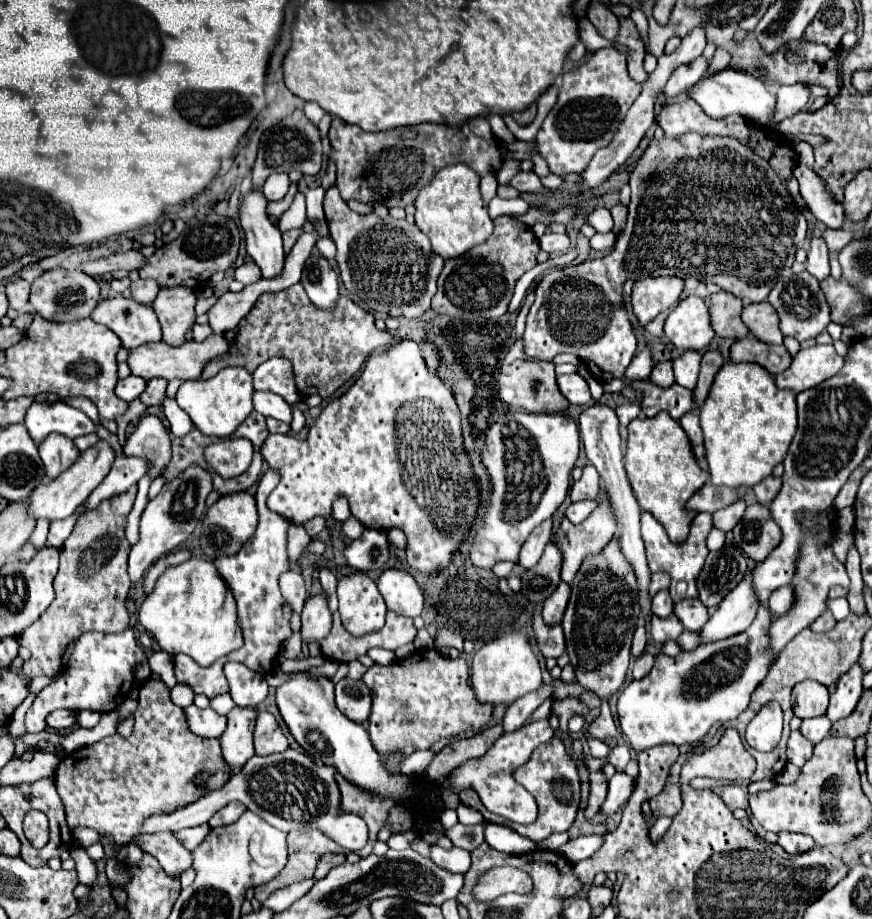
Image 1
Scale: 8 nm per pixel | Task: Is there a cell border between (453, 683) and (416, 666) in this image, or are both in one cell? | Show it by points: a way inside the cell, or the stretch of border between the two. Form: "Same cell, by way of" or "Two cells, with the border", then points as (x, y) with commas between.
Same cell, by way of (441, 669)

